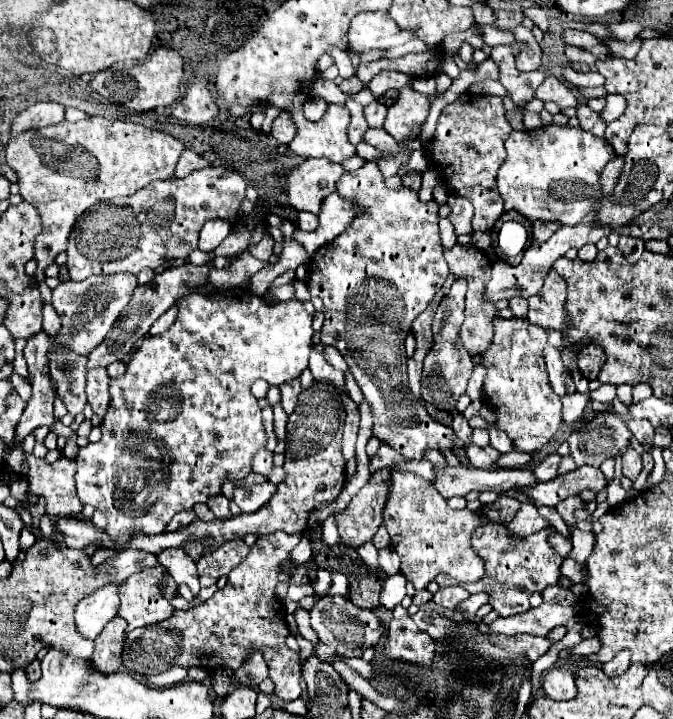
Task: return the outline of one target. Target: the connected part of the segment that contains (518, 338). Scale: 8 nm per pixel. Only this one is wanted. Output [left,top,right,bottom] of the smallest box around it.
[481,316,563,454]

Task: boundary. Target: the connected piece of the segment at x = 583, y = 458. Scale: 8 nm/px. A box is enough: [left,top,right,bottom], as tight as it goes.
[567,412,633,468]

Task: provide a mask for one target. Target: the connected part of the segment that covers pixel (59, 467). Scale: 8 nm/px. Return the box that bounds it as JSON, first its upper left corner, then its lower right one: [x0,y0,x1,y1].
[27,456,83,516]

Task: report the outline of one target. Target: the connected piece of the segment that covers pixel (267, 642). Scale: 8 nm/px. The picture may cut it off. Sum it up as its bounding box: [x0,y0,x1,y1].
[123,532,303,702]

